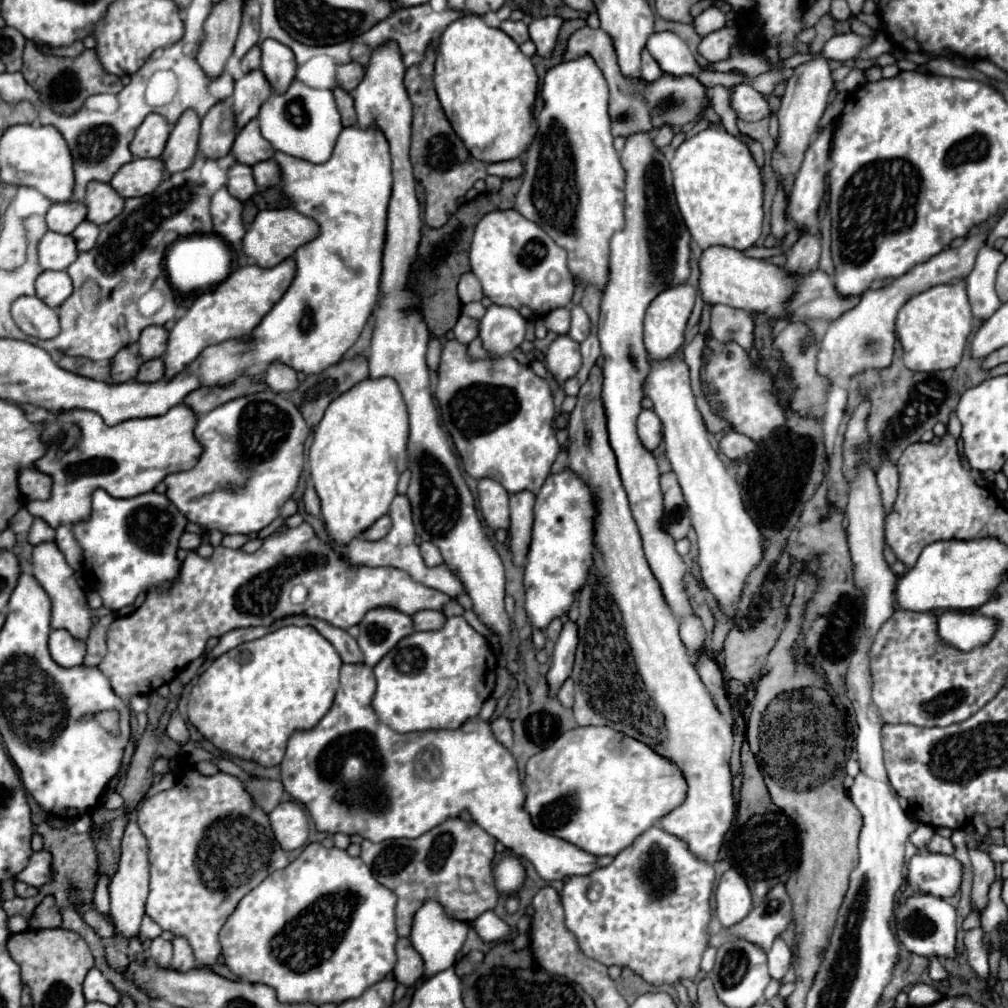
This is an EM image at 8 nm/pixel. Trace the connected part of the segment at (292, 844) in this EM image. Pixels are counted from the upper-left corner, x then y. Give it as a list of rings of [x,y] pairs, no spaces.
[[[282,802],[270,812],[272,832],[282,846],[282,850],[290,852],[302,848],[308,838],[308,820],[302,808],[296,802]]]

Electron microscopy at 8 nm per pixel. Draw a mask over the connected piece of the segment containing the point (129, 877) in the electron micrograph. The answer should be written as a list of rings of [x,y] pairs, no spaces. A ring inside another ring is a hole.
[[[130,820],[124,830],[122,838],[122,858],[118,862],[118,870],[110,880],[110,916],[114,920],[114,926],[118,930],[118,936],[104,940],[104,950],[106,950],[106,960],[108,964],[122,972],[128,966],[128,954],[126,954],[126,944],[130,936],[136,936],[140,930],[140,922],[144,918],[144,906],[148,898],[148,884],[150,884],[150,860],[148,860],[148,840],[138,828],[136,820]]]

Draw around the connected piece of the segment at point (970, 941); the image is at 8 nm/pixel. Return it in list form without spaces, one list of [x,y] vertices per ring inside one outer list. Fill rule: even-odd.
[[[982,928],[968,930],[964,942],[966,942],[966,954],[972,970],[984,978],[988,978],[988,952],[982,944]]]

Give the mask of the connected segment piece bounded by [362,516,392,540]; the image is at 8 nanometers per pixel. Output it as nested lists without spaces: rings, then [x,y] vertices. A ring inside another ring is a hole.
[[[382,516],[378,522],[374,522],[374,526],[370,526],[370,530],[366,530],[366,534],[362,534],[362,538],[366,538],[366,540],[384,538],[390,532],[390,526],[392,526],[390,516]]]

